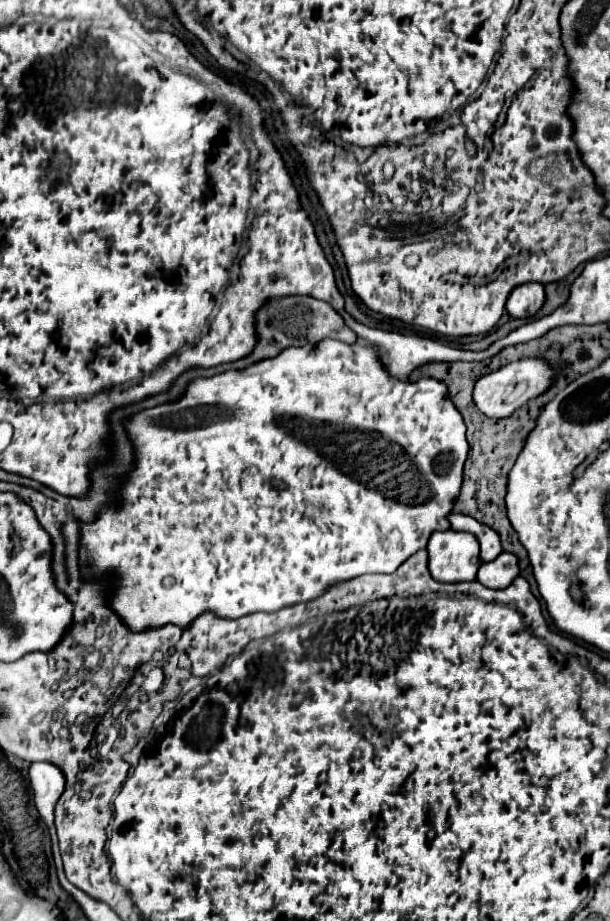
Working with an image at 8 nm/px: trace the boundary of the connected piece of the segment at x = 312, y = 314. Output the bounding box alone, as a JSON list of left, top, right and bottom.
[223,296,357,370]

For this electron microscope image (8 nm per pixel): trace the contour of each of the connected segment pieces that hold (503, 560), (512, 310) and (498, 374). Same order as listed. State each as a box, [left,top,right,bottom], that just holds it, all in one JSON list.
[[477,552,519,588],[505,282,545,318],[473,358,557,418]]

